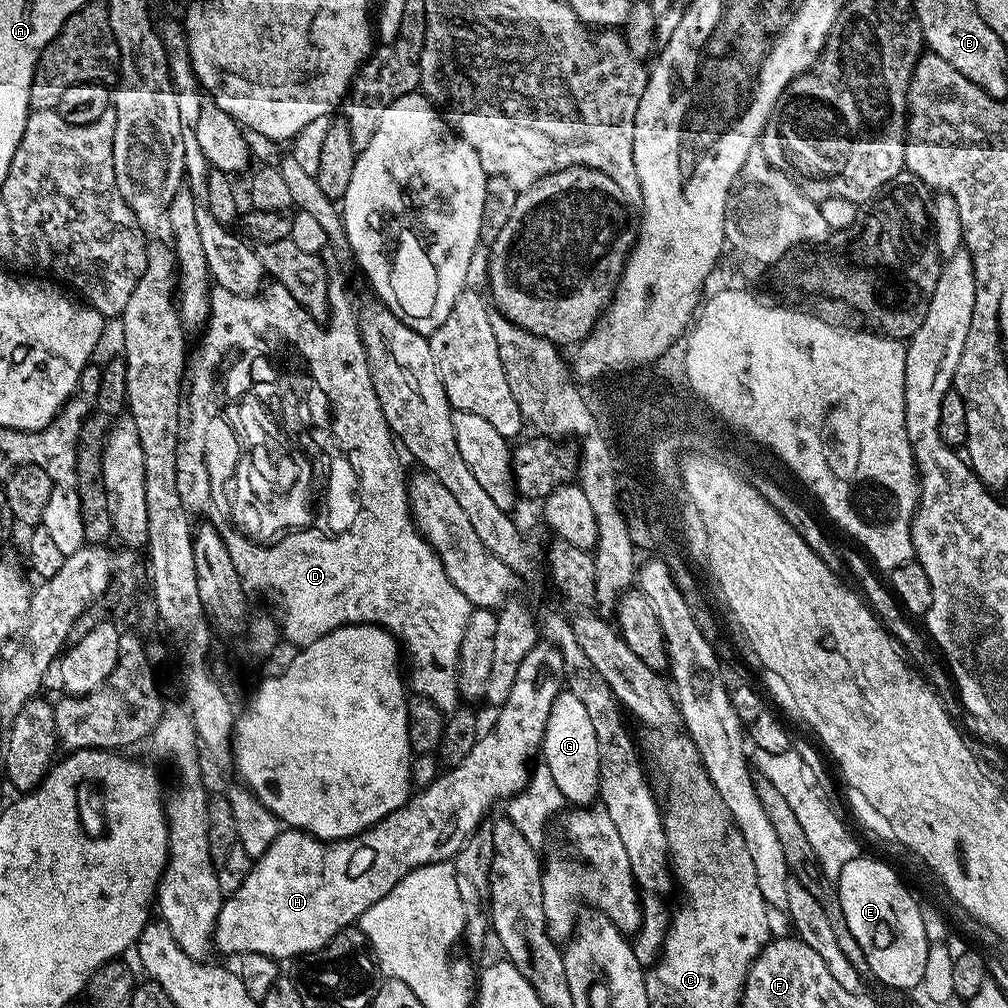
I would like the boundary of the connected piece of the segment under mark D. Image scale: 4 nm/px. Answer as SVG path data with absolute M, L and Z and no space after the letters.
M333 275L328 283L328 305L330 309L330 317L334 319L334 326L326 326L323 330L317 328L300 328L300 332L296 332L296 336L300 336L301 340L297 343L303 351L306 352L309 363L312 365L312 371L315 379L318 381L320 388L320 397L316 401L322 408L332 408L332 412L338 412L338 419L341 423L339 428L320 428L320 440L315 451L322 454L325 450L329 451L336 438L340 436L340 441L345 442L346 439L351 441L354 458L352 463L355 464L357 476L360 479L361 492L361 512L358 518L354 519L354 524L348 530L340 535L323 534L324 536L315 536L312 530L292 530L287 534L281 535L272 544L268 542L260 542L264 544L255 544L252 540L239 540L236 532L232 528L225 527L223 529L224 541L226 542L226 550L230 550L230 559L234 561L234 570L238 570L240 581L244 583L245 589L249 593L252 592L273 592L276 595L276 608L280 611L278 615L278 628L290 643L295 646L303 646L314 643L318 638L322 638L326 634L330 634L335 628L341 628L347 624L376 624L380 628L386 628L397 641L402 645L403 651L406 653L406 676L410 681L410 688L415 695L430 698L430 702L434 702L434 706L438 706L438 710L445 714L453 712L458 707L458 665L460 662L460 647L462 646L462 636L468 625L467 619L460 618L456 620L456 600L458 602L464 600L462 590L458 590L458 586L454 586L454 582L450 580L446 570L436 551L429 546L428 540L416 529L416 521L412 518L412 507L408 504L408 480L406 472L404 476L404 468L400 465L400 456L396 453L398 449L397 441L392 435L391 428L388 427L386 418L382 414L382 406L378 400L378 394L374 389L373 376L370 374L369 359L366 358L366 346L362 342L360 332L359 309L355 308L355 296L350 293L346 284L346 280L342 276Z

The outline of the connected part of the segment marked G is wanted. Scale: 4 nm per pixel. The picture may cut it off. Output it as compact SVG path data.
M561 691L560 697L554 702L544 735L542 760L548 764L554 774L555 784L569 805L588 806L599 797L600 755L598 738L594 734L594 722L590 722L586 706L582 706L582 701L574 698L570 691Z

